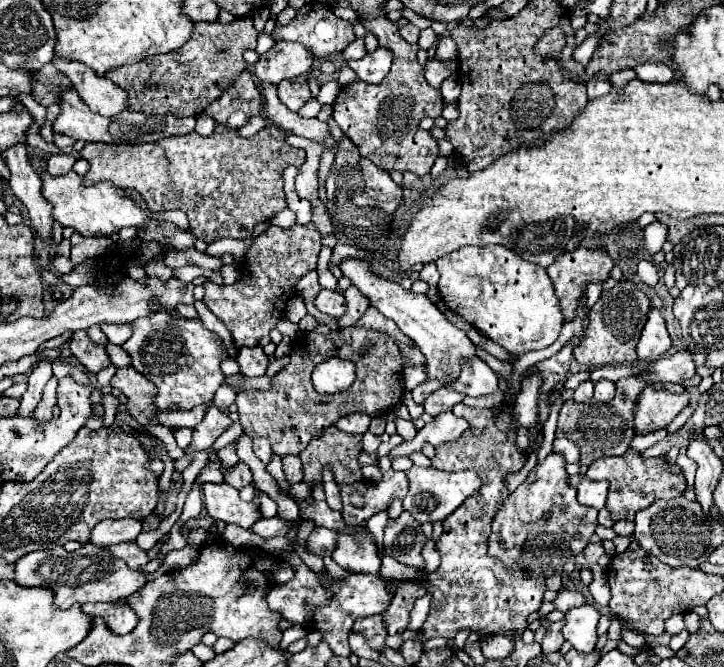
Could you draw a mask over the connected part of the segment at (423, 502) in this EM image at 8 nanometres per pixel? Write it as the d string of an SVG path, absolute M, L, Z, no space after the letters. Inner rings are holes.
M411 466L407 472L409 480L409 492L403 498L403 508L413 514L415 520L419 522L437 522L445 520L449 514L453 514L469 496L477 496L481 490L481 478L467 470L467 472L445 472L437 470L433 466L421 468L421 466Z

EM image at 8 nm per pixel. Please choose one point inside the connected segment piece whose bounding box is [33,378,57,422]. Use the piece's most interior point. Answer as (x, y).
(42, 413)

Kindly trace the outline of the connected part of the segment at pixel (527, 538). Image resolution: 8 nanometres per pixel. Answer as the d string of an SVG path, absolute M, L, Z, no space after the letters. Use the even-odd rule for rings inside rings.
M549 454L543 462L539 462L525 482L509 494L509 498L501 504L493 518L493 530L489 536L489 556L501 560L505 566L521 566L529 576L553 576L561 574L567 576L575 570L575 556L585 550L589 538L595 534L597 528L597 510L591 506L583 506L577 502L577 490L569 486L567 472L565 472L565 458L561 454Z

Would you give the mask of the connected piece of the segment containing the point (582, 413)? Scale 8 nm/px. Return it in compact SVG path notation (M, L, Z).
M621 378L617 382L617 394L611 402L563 402L559 410L559 424L557 424L557 438L573 440L579 446L579 464L589 466L591 462L603 458L603 456L621 456L627 452L633 432L633 406L637 402L637 396L647 386L647 382L637 378Z

